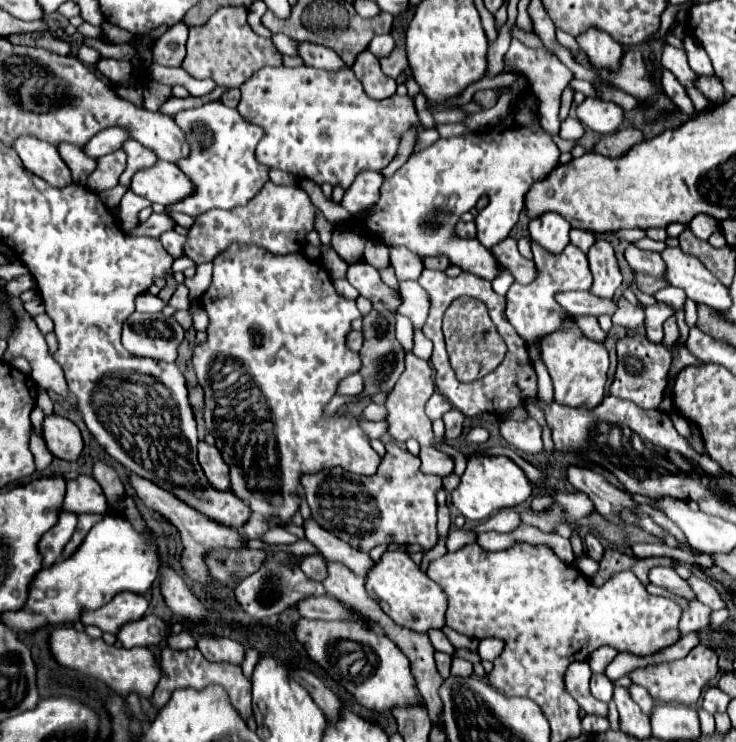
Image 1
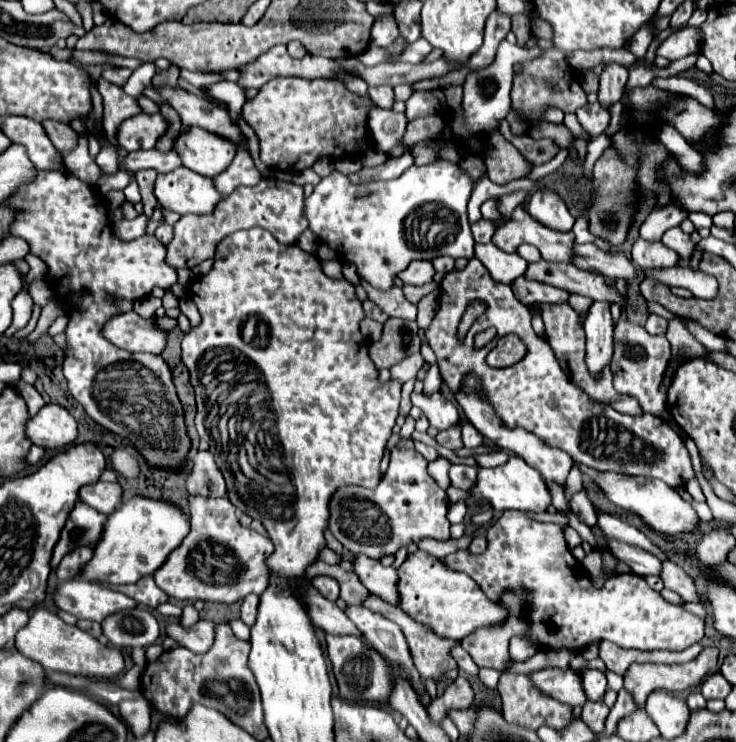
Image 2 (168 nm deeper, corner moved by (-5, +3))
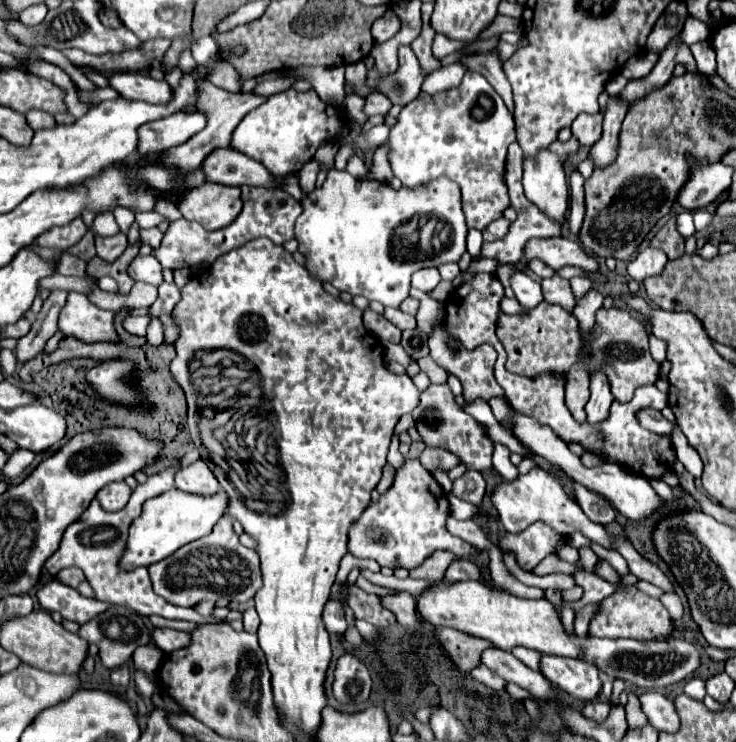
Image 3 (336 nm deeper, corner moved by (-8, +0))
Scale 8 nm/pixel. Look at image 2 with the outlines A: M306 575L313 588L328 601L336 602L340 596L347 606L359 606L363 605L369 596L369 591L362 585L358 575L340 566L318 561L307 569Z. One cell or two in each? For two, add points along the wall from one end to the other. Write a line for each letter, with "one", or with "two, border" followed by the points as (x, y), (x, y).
A: two, border (310, 580), (316, 575), (331, 576), (338, 585), (339, 595)

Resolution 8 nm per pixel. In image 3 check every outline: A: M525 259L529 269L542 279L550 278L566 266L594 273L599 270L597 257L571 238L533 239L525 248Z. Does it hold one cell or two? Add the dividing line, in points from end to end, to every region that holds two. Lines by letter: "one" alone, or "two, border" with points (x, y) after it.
A: two, border (527, 261), (532, 257), (538, 257), (556, 271)

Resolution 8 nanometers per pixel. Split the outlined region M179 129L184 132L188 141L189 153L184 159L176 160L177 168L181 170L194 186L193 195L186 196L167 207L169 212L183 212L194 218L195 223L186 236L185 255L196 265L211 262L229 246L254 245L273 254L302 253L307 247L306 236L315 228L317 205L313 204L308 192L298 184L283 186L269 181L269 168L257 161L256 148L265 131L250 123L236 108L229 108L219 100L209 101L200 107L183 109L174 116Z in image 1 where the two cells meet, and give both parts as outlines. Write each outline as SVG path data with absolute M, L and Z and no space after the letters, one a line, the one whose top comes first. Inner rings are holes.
M219 100L209 101L200 107L180 110L174 121L184 132L189 146L188 155L176 160L176 165L188 176L194 192L167 207L167 211L197 218L211 209L228 211L246 206L270 180L270 169L259 163L255 154L265 131L241 116L236 108L229 108Z
M268 181L261 188L261 191L257 193L257 196L249 201L246 206L236 207L228 211L211 209L208 212L202 213L201 216L194 218L195 223L189 229L189 233L186 236L185 255L192 259L196 265L199 265L203 262L213 261L213 259L222 254L222 252L225 252L233 244L242 246L254 245L265 248L265 250L269 250L273 254L302 253L307 247L305 240L307 234L315 228L315 214L317 214L317 210L317 205L313 204L308 192L300 188L298 184L293 186L278 186L278 184Z

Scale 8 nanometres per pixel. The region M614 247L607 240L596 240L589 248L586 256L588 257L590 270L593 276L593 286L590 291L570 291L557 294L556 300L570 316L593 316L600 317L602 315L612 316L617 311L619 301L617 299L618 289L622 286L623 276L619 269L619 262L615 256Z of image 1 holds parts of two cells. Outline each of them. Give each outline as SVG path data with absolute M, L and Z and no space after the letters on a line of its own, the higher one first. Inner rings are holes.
M599 239L586 253L593 276L590 292L602 299L617 298L618 289L623 282L616 252L613 249L607 240Z
M570 291L557 294L557 303L567 311L570 316L612 316L617 311L619 301L614 299L602 299L590 291Z

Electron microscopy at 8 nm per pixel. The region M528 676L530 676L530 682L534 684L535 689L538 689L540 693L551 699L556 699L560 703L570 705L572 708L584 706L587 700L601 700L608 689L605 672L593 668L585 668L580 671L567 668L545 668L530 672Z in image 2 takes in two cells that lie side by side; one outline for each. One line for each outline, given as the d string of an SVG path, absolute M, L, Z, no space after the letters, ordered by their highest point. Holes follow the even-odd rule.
M545 668L528 674L540 693L560 703L582 707L587 701L582 690L581 672L577 669Z
M593 668L581 669L580 672L582 690L584 691L584 694L586 694L587 700L601 700L608 689L605 672Z

